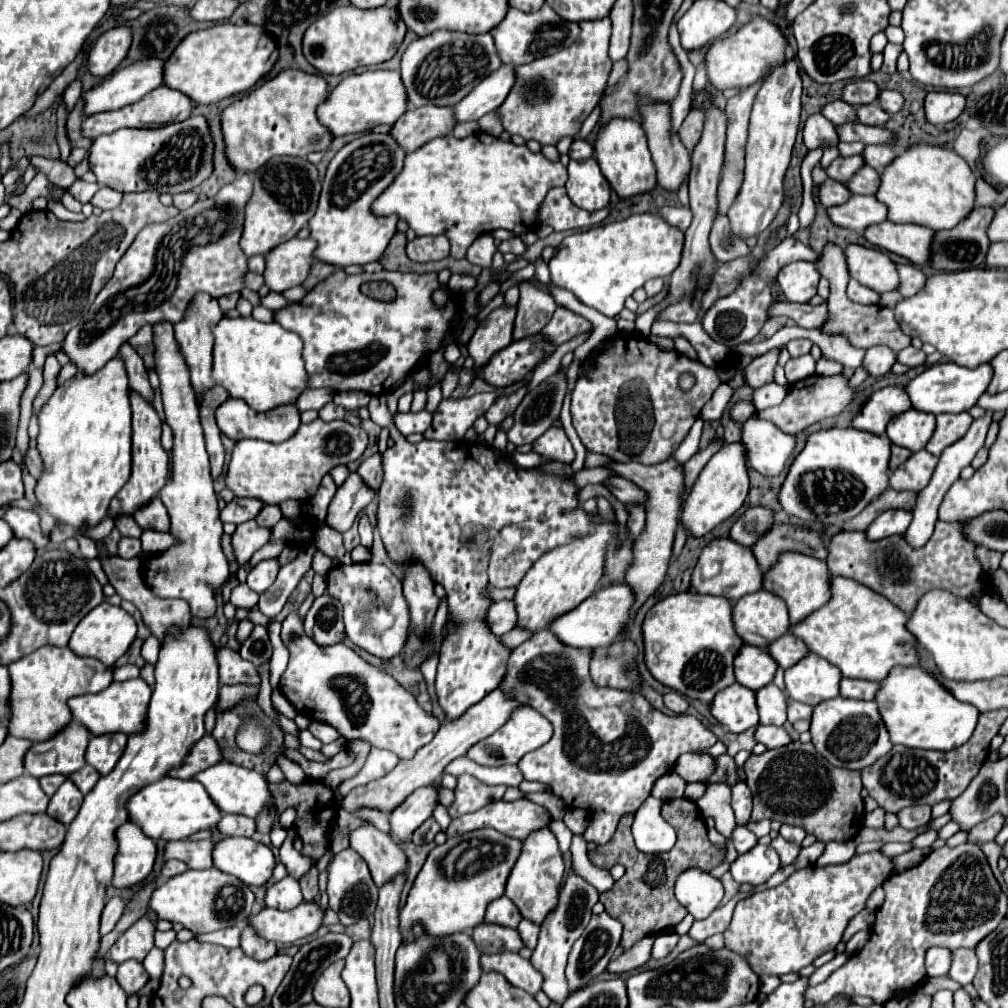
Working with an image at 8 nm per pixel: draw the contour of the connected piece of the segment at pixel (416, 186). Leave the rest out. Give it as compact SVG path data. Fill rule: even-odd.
M475 133L465 139L437 137L423 145L421 149L407 153L405 167L381 193L381 197L373 203L373 211L377 215L393 215L397 213L401 219L409 223L409 227L417 235L447 235L451 241L451 257L465 259L469 245L481 235L495 229L507 229L515 235L523 235L527 231L537 229L537 215L541 209L541 201L545 199L547 191L565 185L567 171L563 173L563 165L559 161L549 161L541 151L533 153L527 145L513 145L509 141L497 139L487 133Z

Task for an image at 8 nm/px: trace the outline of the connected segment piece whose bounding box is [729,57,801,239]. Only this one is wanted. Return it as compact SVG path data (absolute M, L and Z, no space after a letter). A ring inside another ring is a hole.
M795 57L777 65L769 79L761 85L749 123L749 141L745 157L745 181L743 187L729 209L729 221L733 229L739 229L739 237L749 237L763 233L775 219L779 207L783 205L783 177L791 161L791 149L799 131L801 113L801 75Z

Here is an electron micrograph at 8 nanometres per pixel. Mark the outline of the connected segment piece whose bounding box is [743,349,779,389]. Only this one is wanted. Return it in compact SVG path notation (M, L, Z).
M773 349L761 357L755 357L743 371L745 375L745 385L747 387L761 387L763 383L769 383L773 379L773 369L777 365L777 355L779 351Z

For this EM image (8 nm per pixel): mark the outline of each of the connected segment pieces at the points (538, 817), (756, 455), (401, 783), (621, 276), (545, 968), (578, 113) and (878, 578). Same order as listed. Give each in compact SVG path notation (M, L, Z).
M517 799L511 803L495 801L479 811L453 819L447 837L455 833L467 833L473 829L483 829L483 827L509 833L509 837L529 837L529 833L539 831L549 823L551 823L549 811L533 801L527 799Z
M751 417L749 421L745 421L741 425L741 443L745 445L745 459L747 459L747 463L753 469L757 469L759 473L773 477L773 475L779 475L785 469L787 459L791 457L793 447L795 447L795 437L783 433L771 421L763 421L759 417Z
M495 689L493 693L489 693L487 697L483 697L483 701L479 701L473 707L469 707L463 717L457 717L457 719L447 721L447 723L441 723L441 727L439 727L437 735L433 737L433 741L427 743L427 745L423 745L415 753L413 759L399 761L399 765L389 775L385 775L383 779L377 779L377 781L371 781L369 785L365 785L365 787L353 789L343 799L343 809L349 811L349 813L355 813L355 811L367 807L367 809L379 809L383 813L393 813L417 787L429 785L433 781L439 781L441 773L443 773L443 767L449 761L453 761L455 757L465 755L475 743L479 743L479 741L487 739L489 735L493 735L501 725L505 725L509 721L511 713L515 709L519 709L521 705L523 703L513 701L501 689Z
M639 213L639 215L631 215L617 223L591 227L589 231L579 231L579 233L573 233L563 239L557 255L549 261L551 281L561 289L573 291L581 303L597 309L599 313L603 313L607 317L617 317L623 309L625 299L635 289L643 287L645 281L649 281L653 277L669 277L677 269L677 265L681 261L683 241L685 241L683 231L675 229L673 225L669 225L655 213Z
M569 873L565 877L565 883L563 883L563 889L561 889L561 897L559 897L557 909L541 925L539 943L537 943L535 951L533 951L531 965L543 975L543 993L553 1003L557 1003L557 1005L563 1005L567 1001L567 995L569 995L567 977L565 977L567 955L569 955L573 943L581 937L583 929L587 927L589 917L591 917L591 907L597 901L599 901L599 891L595 887L591 887L587 881L583 881L581 877L575 877L575 873Z
M609 17L581 21L579 27L581 33L573 45L555 55L539 57L529 65L515 67L517 85L499 107L503 127L509 135L521 135L523 139L535 139L543 145L555 145L565 135L577 135L587 115L599 103L613 63L607 53L611 21Z
M937 521L935 533L927 541L925 549L909 549L909 545L905 545L905 537L887 537L885 541L869 543L865 541L863 531L859 533L841 531L829 537L827 545L829 545L827 565L831 575L849 577L871 587L905 613L909 613L913 605L917 605L917 599L923 593L935 587L949 589L953 595L965 597L975 605L979 603L981 595L987 593L987 583L981 573L981 565L977 565L973 557L975 545L965 539L959 523Z

